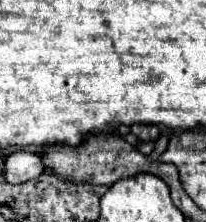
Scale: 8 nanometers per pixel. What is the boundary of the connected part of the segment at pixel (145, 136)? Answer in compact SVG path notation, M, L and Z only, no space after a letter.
M135 124L131 126L131 132L137 136L137 140L141 142L155 142L159 138L159 128L157 126L143 126L143 124Z

